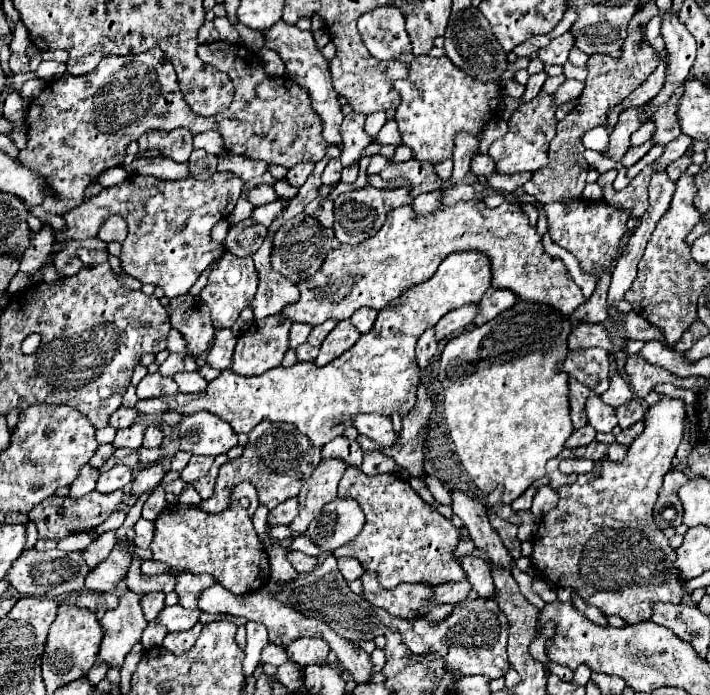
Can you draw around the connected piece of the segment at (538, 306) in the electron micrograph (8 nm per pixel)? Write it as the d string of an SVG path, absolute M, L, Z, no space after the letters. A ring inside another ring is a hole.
M517 301L511 309L503 311L501 315L497 315L493 321L481 325L481 327L473 327L471 331L463 331L461 335L457 337L451 337L443 349L443 355L439 359L439 381L445 389L445 403L443 403L443 415L445 415L445 421L447 421L447 427L449 427L449 435L455 443L455 449L457 449L457 455L459 455L459 461L463 463L465 471L471 475L473 483L485 491L485 493L491 493L497 485L505 485L505 493L503 493L503 503L511 503L515 501L535 479L543 477L545 475L545 463L553 457L557 457L563 447L565 447L565 441L571 437L571 433L575 431L573 429L573 423L571 423L571 417L569 417L569 377L567 373L561 373L561 363L567 359L567 353L569 353L569 347L567 347L567 337L571 333L571 321L567 315L563 315L561 311L557 311L555 307L551 305L545 305L545 303L531 303L531 301Z

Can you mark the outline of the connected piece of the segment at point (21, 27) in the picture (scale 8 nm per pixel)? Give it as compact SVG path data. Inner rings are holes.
M19 20L16 23L13 32L14 32L13 39L10 44L11 52L12 53L24 52L28 48L28 46L31 45L31 40L29 34L27 33L28 30L21 20Z

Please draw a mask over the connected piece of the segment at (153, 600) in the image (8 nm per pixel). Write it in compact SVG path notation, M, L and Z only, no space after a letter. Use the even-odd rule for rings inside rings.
M161 592L147 593L143 597L143 613L145 613L145 619L147 621L153 621L159 612L165 607L166 595Z

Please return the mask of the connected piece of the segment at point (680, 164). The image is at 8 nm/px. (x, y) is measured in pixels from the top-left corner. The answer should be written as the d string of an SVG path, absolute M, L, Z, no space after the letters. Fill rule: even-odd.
M685 153L681 159L677 159L675 163L671 163L669 167L667 167L667 173L669 173L669 177L673 179L673 182L677 182L677 179L681 177L681 173L691 165L693 161L691 161L691 153Z

